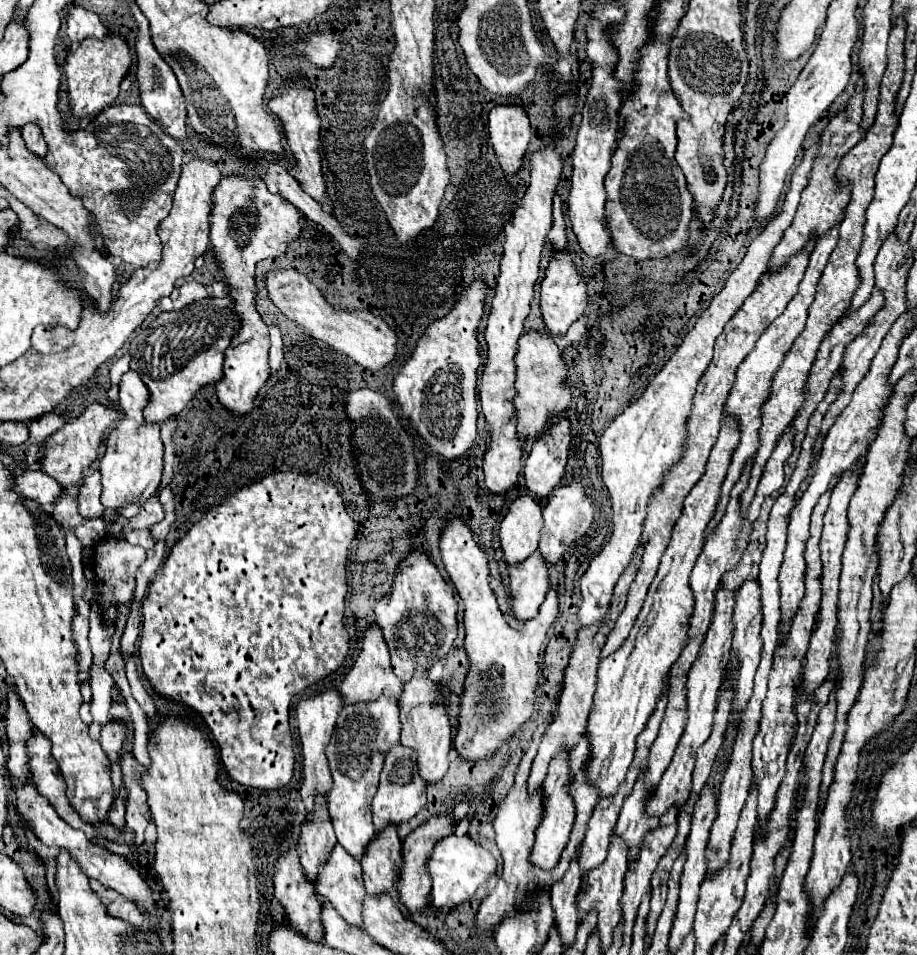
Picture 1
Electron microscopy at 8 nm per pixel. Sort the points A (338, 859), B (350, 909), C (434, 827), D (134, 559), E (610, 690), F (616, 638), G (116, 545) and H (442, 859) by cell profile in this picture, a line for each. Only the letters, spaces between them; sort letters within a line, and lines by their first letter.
A B
C
D G
E
F
H

